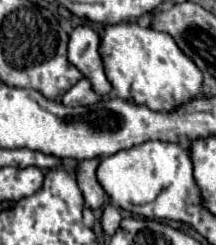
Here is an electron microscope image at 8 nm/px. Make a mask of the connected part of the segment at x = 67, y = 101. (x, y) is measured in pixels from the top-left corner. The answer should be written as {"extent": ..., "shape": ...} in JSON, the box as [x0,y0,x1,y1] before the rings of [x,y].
{"extent":[61,77,101,107],"shape":[[[85,77],[81,81],[77,81],[61,99],[63,105],[71,105],[71,107],[75,107],[75,105],[91,105],[91,103],[99,103],[99,101],[101,101],[101,97],[91,89],[89,79],[85,79]]]}

